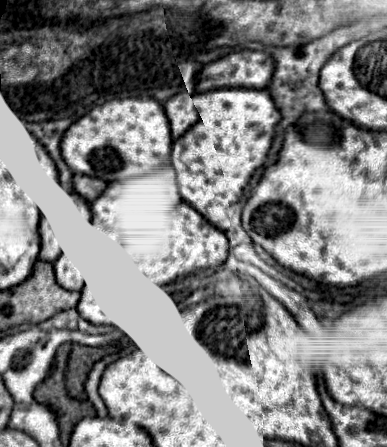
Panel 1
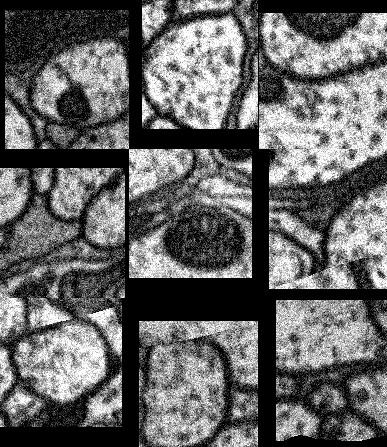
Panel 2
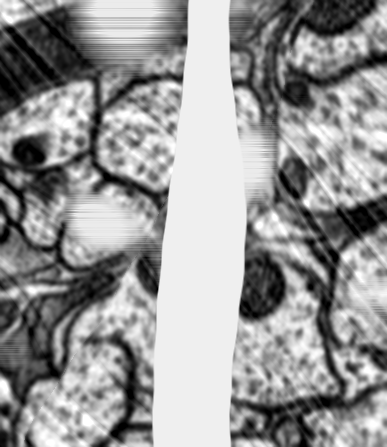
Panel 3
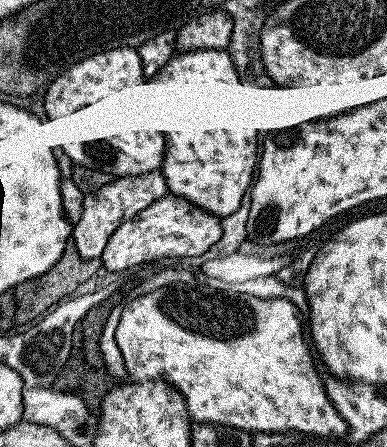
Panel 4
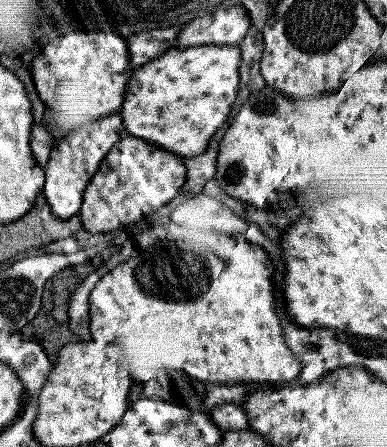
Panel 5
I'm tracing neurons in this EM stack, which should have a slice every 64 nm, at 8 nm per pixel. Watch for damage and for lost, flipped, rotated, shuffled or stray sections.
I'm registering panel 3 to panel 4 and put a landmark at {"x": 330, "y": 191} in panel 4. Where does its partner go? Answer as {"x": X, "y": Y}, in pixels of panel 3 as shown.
{"x": 354, "y": 171}

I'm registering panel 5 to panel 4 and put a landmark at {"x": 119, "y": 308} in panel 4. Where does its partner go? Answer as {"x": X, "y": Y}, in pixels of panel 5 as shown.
{"x": 99, "y": 274}

